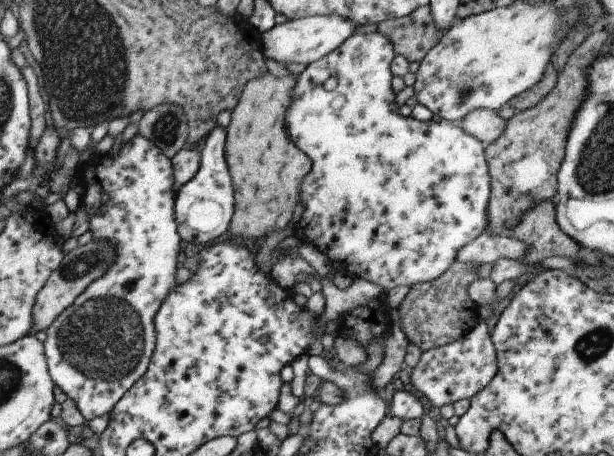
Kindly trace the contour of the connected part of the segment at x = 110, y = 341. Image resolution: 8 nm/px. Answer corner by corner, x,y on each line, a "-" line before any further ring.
136,133
130,140
120,144
120,148
116,154
95,156
93,155
87,164
84,164
75,170
74,174
79,174
80,182
82,183
82,194
80,196
79,206
84,207
88,214
88,230
91,240
106,241
114,247
114,259
112,263
105,269
105,272
100,277
93,279
78,295
73,299
73,302
61,311
61,314
53,320
53,322
44,330
46,334
45,340
42,342
44,348
44,357
46,367
57,388
61,389
63,394
66,394
73,402
79,412
84,416
85,420
99,418
103,414
109,414
116,402
131,388
131,385
145,372
150,362
150,356
154,349
156,341
156,330
154,327
153,317
156,315
157,309
167,293
177,284
175,283
175,271
177,268
177,254
179,254
180,236
178,235
176,224
174,221
174,190
173,190
173,167
170,163
170,158
167,158
156,143
146,139
143,135

